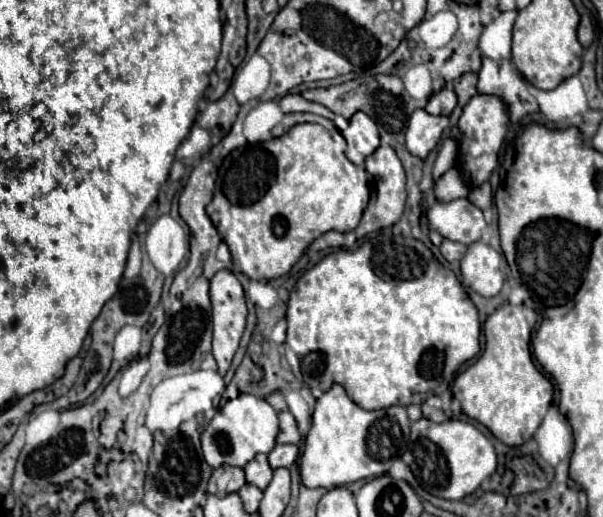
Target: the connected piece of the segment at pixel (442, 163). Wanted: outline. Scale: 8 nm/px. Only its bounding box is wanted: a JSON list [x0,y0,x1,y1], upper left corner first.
[433,139,457,181]

